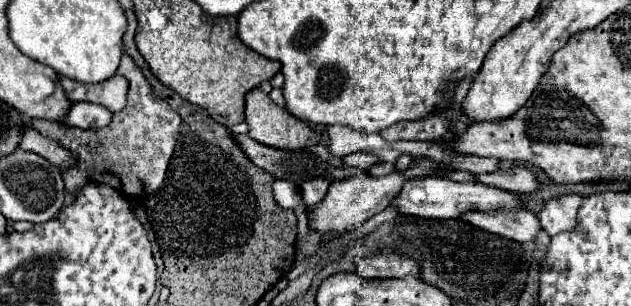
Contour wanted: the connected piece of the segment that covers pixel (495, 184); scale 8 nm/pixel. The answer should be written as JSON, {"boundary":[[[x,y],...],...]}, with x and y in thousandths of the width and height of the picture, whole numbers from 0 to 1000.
{"boundary":[[[815,542],[802,562],[789,556],[780,569],[751,569],[751,595],[780,601],[780,614],[799,614],[802,627],[818,627],[818,634],[846,627],[853,614],[849,575],[830,542]]]}

